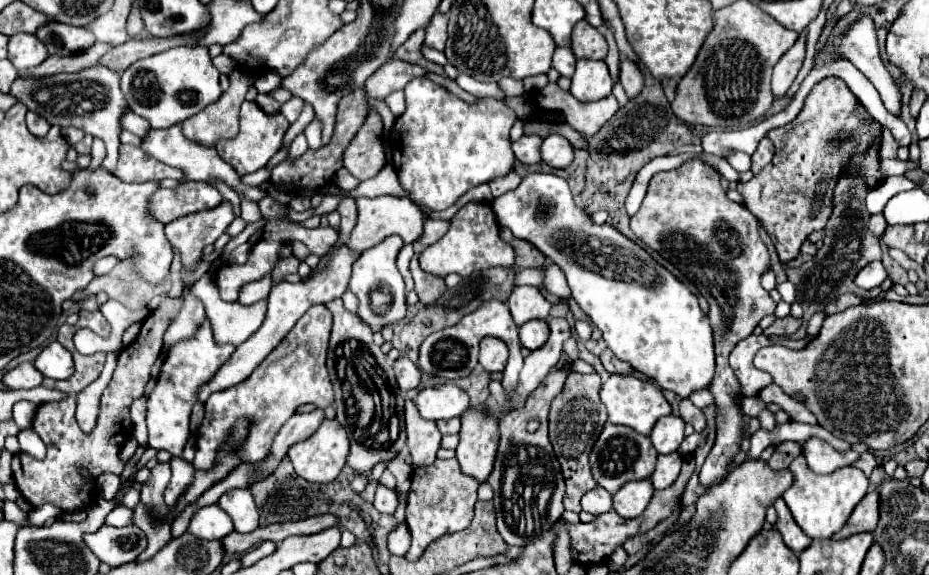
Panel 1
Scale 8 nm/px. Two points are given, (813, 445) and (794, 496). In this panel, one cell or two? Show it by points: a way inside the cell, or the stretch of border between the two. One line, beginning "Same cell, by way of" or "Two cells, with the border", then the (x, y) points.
Two cells, with the border (802, 456), (807, 460), (807, 465), (818, 474), (833, 474), (843, 467), (853, 466)

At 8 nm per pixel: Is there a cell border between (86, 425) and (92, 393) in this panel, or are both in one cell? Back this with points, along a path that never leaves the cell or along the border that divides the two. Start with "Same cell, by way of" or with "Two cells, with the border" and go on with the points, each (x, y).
Same cell, by way of (87, 409)

